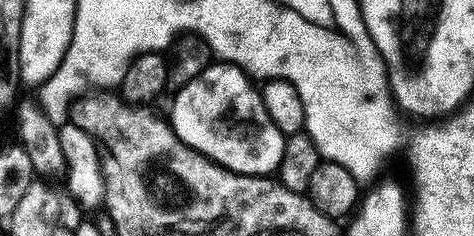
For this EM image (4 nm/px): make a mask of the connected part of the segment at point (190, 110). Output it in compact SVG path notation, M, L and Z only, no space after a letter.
M211 63L192 82L173 93L174 105L168 119L188 147L214 161L221 168L241 176L270 176L277 173L284 154L286 137L276 130L268 110L264 110L262 93L255 81L237 64Z

